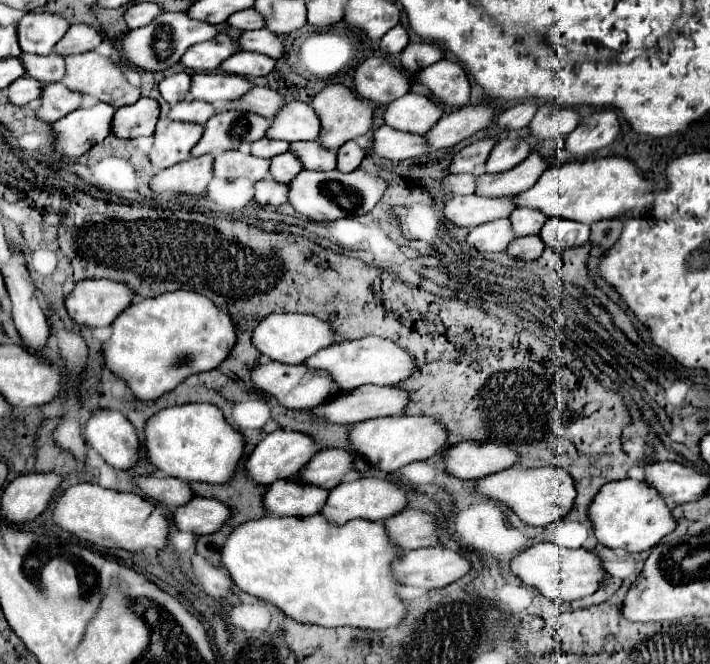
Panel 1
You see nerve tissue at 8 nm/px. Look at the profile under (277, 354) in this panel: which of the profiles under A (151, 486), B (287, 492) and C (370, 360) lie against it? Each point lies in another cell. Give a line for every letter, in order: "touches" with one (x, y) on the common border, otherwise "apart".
A: apart
B: apart
C: touches (319, 350)

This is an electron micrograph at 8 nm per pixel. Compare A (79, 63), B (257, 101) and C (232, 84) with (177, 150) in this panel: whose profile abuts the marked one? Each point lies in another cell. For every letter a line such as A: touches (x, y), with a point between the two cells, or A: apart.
A: apart
B: apart
C: apart

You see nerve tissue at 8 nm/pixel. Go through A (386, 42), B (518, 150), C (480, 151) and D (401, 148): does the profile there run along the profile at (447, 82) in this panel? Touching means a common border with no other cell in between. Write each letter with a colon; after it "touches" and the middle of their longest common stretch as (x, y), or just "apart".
A: apart
B: apart
C: apart
D: apart

